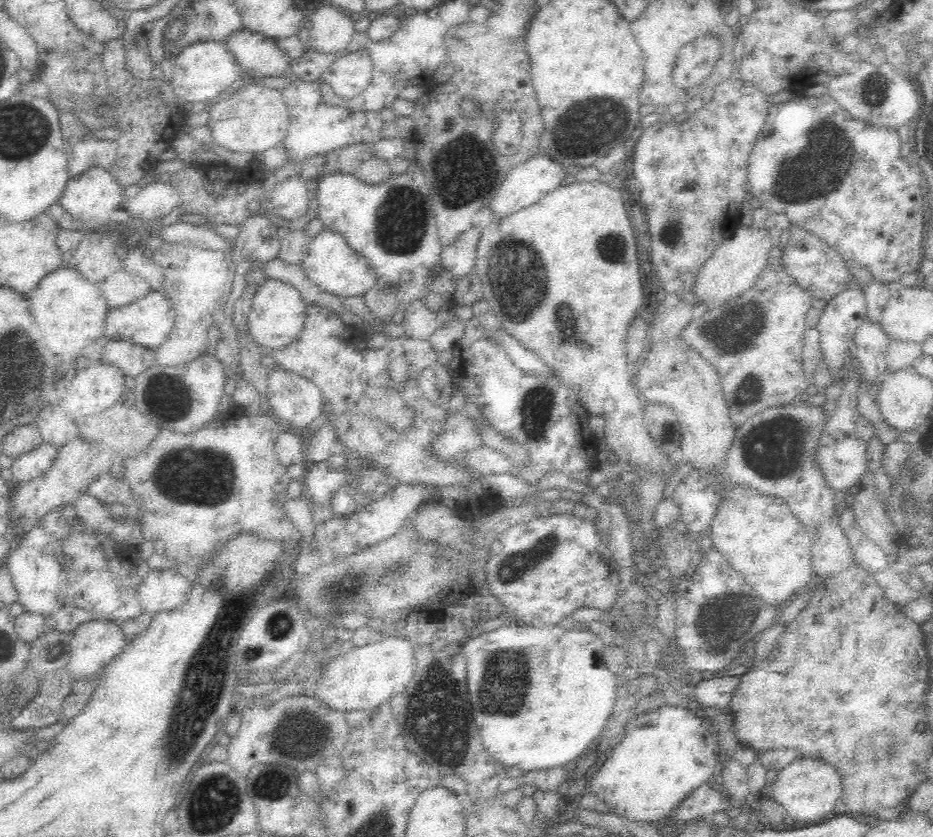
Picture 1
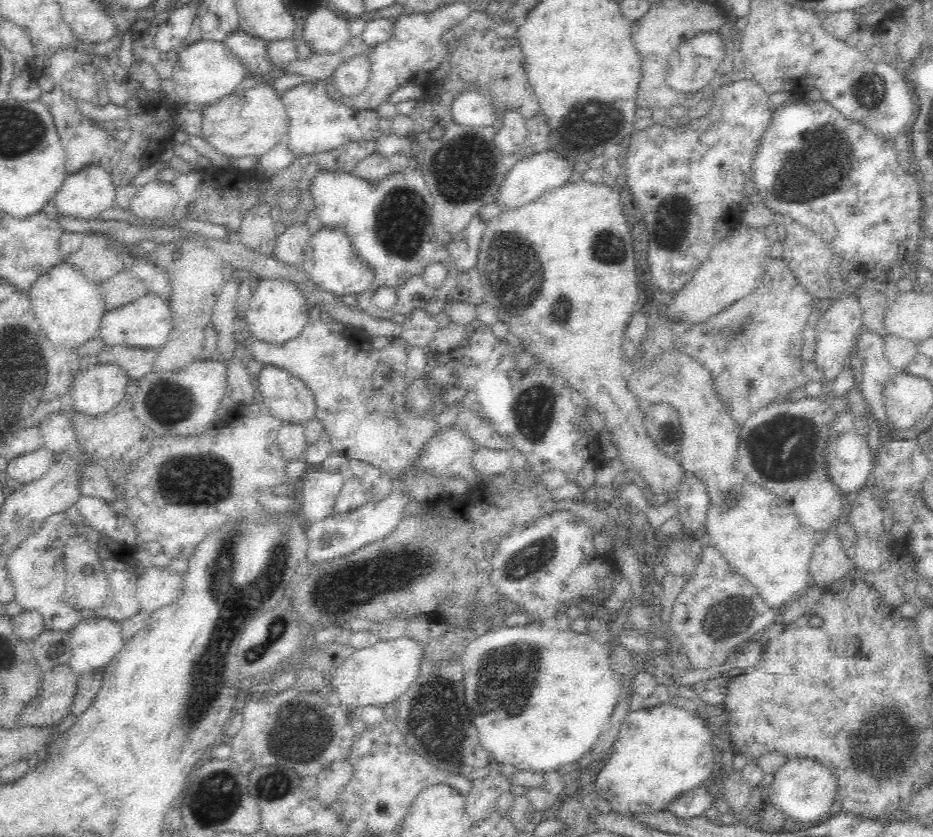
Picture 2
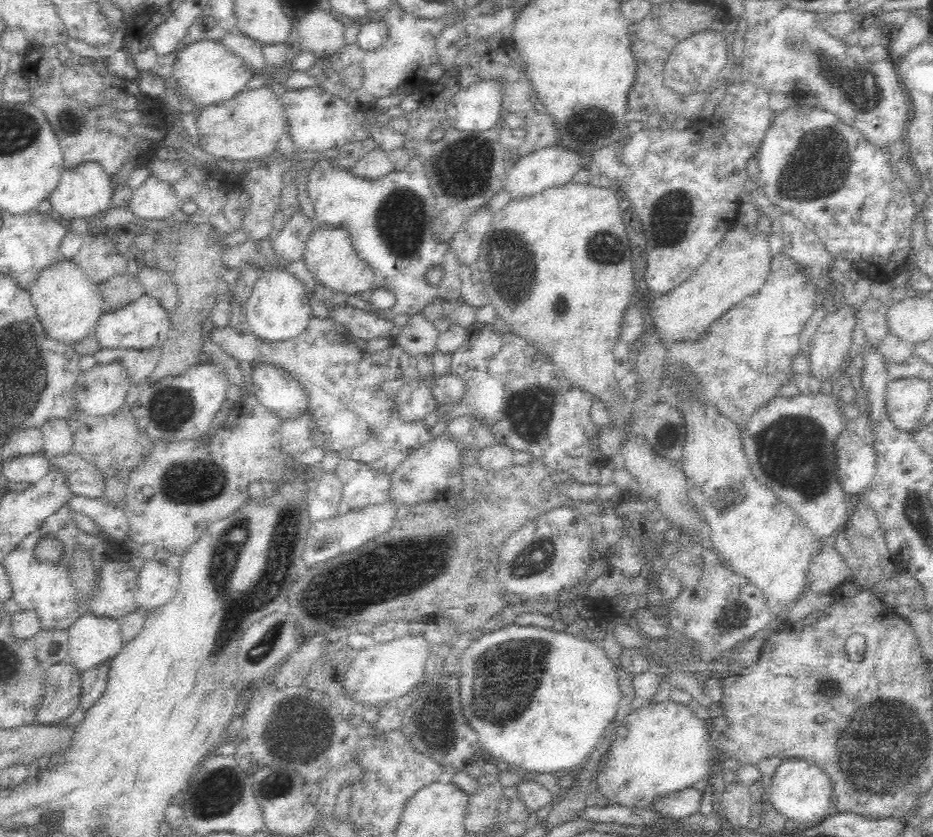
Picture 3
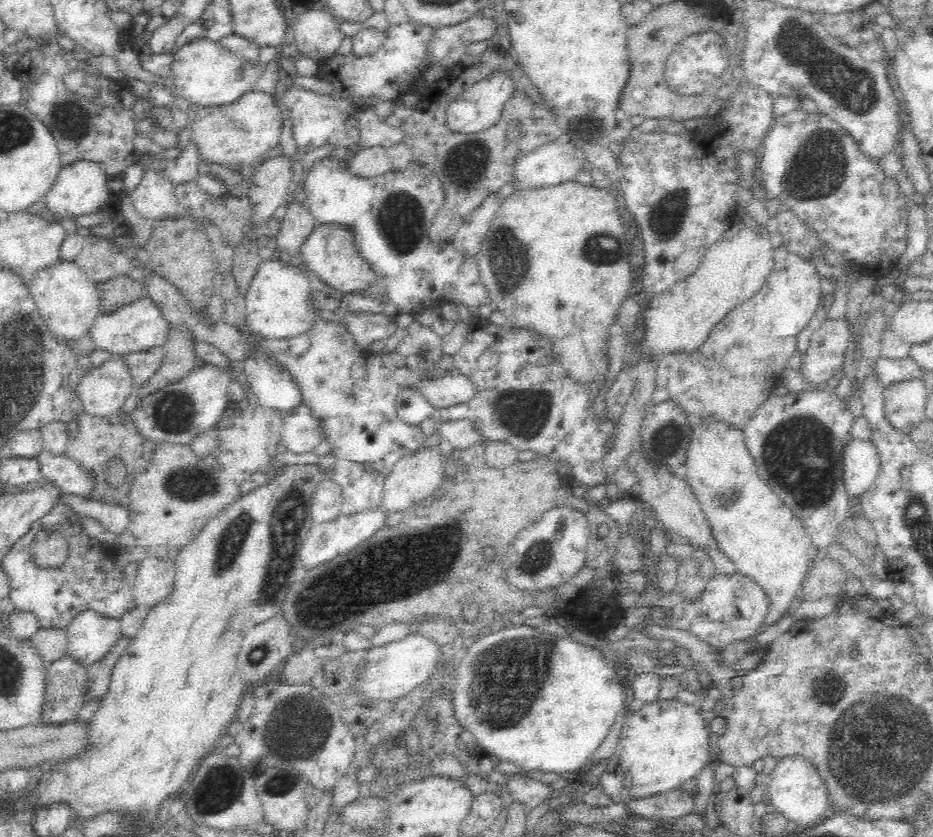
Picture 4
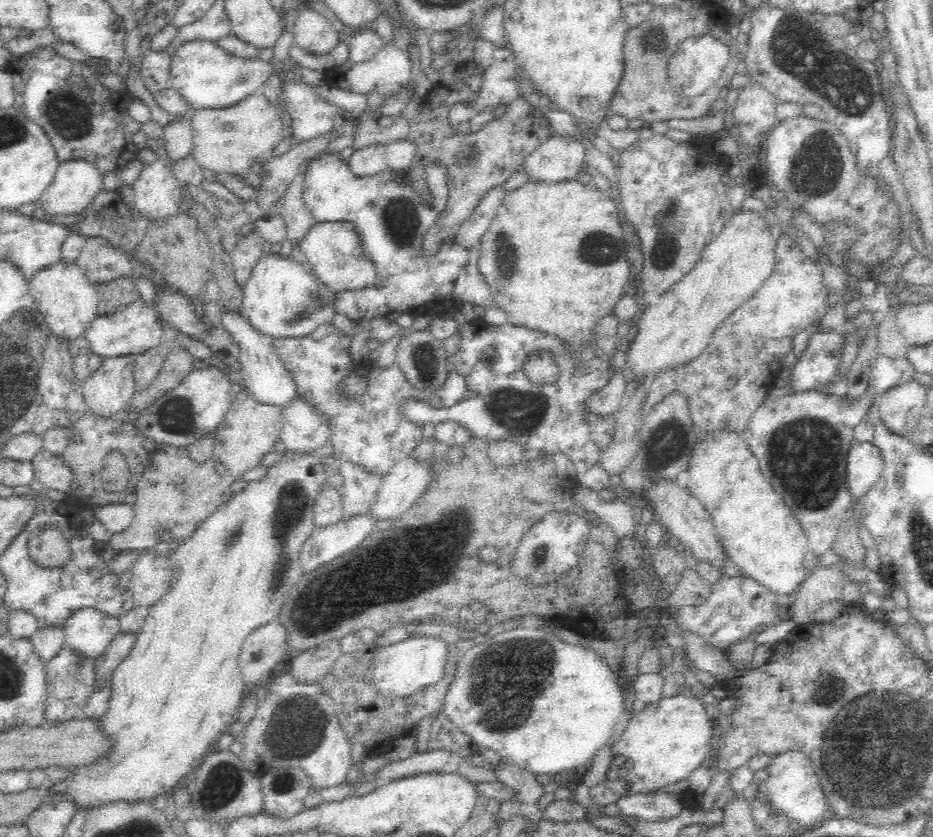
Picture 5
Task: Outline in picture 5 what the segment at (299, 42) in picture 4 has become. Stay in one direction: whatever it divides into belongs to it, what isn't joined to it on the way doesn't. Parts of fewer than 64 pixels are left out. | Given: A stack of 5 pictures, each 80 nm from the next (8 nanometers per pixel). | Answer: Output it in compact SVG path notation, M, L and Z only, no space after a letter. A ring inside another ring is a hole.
M312 9L300 11L294 22L293 44L306 53L322 56L340 44L339 25Z

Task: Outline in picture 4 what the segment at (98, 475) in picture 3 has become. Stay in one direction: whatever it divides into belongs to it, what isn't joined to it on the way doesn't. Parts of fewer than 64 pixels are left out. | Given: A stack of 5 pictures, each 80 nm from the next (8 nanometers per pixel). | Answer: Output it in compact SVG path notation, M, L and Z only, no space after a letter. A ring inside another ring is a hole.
M42 449L39 454L43 478L52 479L64 493L90 497L98 490L98 478L82 463L66 454L56 456Z

